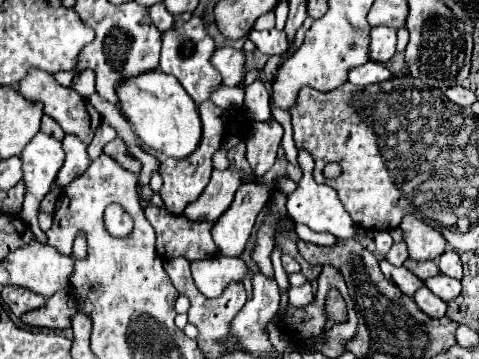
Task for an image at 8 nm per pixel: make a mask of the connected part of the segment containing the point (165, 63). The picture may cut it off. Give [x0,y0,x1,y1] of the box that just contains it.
[158,16,222,106]

